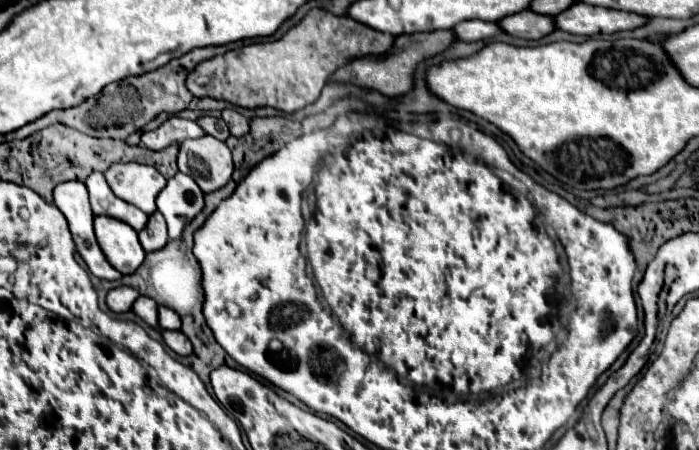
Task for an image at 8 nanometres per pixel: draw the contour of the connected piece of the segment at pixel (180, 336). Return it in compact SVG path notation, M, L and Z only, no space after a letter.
M162 331L164 343L178 355L190 355L192 353L192 345L188 341L188 337L182 331Z

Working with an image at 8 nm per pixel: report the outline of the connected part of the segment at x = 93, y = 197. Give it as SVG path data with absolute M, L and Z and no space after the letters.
M92 173L86 179L86 187L90 193L90 205L92 205L94 215L108 215L108 217L126 221L136 231L144 229L148 215L144 211L136 209L136 205L126 203L120 197L116 197L104 179L104 173Z

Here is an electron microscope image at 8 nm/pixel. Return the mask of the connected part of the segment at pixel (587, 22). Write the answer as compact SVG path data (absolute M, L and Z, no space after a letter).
M574 3L570 9L554 17L556 27L574 35L596 35L638 29L650 21L638 13L624 13L618 9L602 9L596 5Z

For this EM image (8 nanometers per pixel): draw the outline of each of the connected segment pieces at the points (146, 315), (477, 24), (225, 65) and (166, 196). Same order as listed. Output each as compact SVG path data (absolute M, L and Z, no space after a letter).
M138 297L138 299L134 301L132 309L134 309L134 313L136 313L138 317L142 317L148 325L152 325L152 327L158 329L158 315L156 315L158 305L156 305L154 299L150 299L150 297Z
M470 19L470 21L462 21L458 27L454 27L454 33L460 41L480 41L480 39L490 39L496 33L502 33L502 27L494 21Z
M312 9L282 39L252 43L232 49L214 59L202 61L186 79L194 97L214 97L238 107L274 107L294 113L314 103L328 77L348 61L362 55L382 55L394 45L390 33L380 33L348 15L334 15L324 9Z
M176 173L168 179L166 187L158 193L156 205L168 223L170 239L178 239L184 225L194 219L204 207L204 193L196 181L184 173Z

